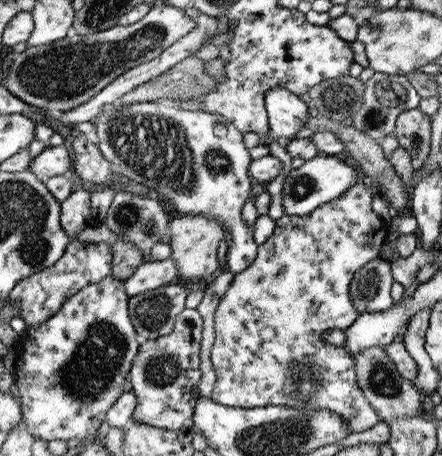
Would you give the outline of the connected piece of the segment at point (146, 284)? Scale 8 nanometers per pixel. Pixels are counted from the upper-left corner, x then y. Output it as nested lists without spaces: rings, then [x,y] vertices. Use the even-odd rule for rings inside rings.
[[[170,257],[161,261],[145,261],[122,285],[125,294],[129,297],[153,290],[163,285],[176,281],[177,270]]]

